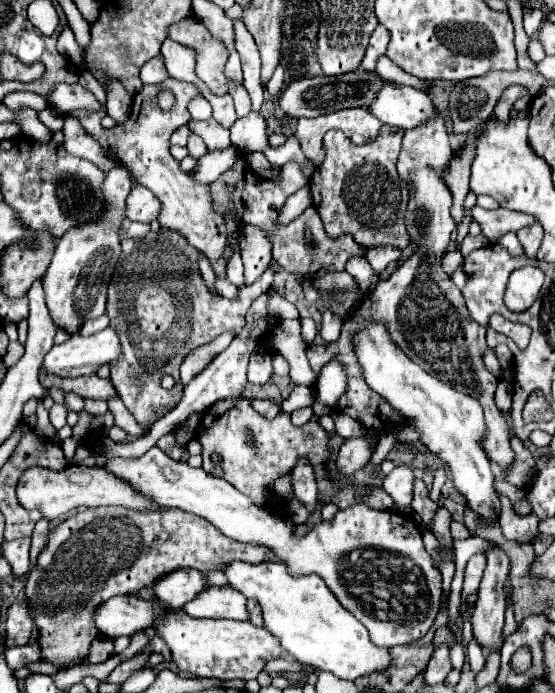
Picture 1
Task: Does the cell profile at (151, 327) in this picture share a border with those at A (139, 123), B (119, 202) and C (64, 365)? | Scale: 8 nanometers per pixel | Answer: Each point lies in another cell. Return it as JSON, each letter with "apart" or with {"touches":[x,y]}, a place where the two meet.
{"A":{"touches":[184,237]},"B":{"touches":[113,273]},"C":{"touches":[120,344]}}

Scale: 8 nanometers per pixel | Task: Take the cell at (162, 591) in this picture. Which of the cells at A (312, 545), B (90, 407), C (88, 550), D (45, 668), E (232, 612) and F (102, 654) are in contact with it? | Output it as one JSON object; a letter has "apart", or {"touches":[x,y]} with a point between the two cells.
{"A":"apart","B":"apart","C":{"touches":[176,570]},"D":"apart","E":{"touches":[194,596]},"F":"apart"}

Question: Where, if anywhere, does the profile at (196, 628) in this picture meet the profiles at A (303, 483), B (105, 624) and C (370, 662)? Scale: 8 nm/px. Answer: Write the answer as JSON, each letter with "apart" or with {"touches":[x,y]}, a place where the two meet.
{"A":"apart","B":{"touches":[153,623]},"C":{"touches":[277,638]}}

